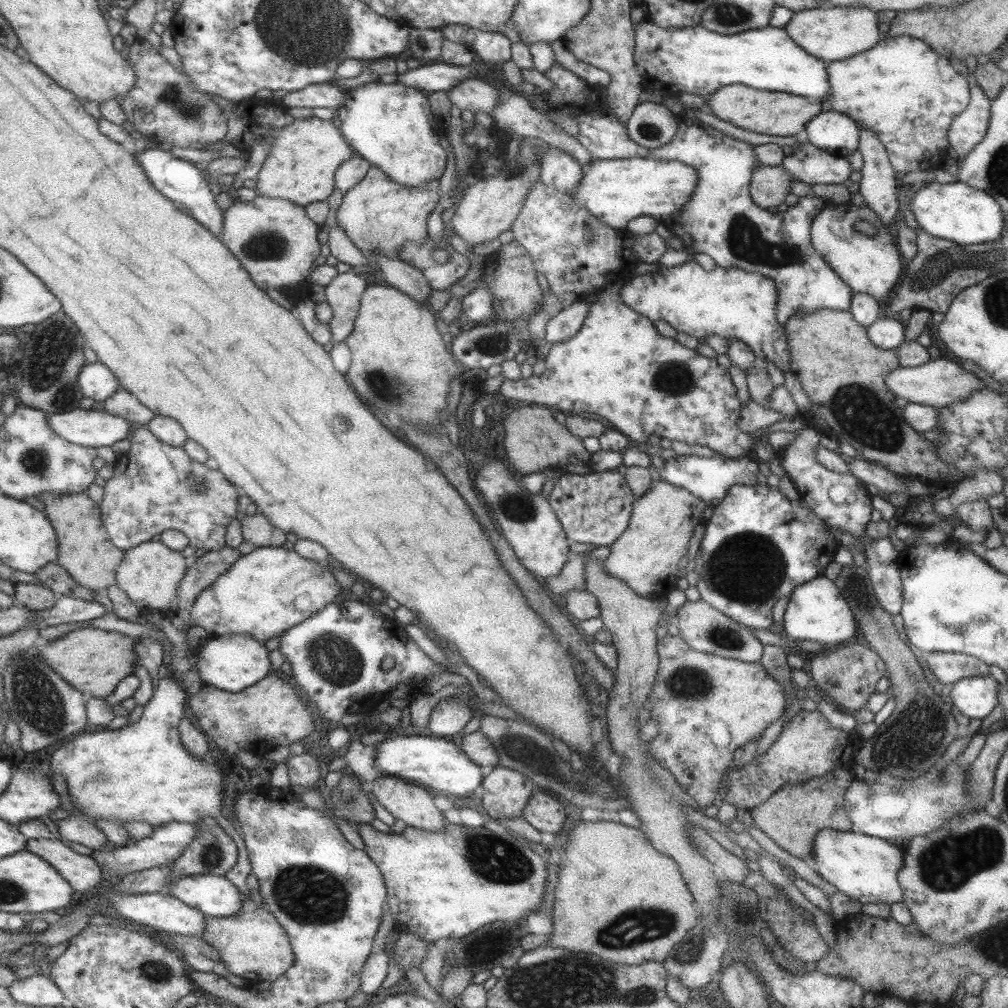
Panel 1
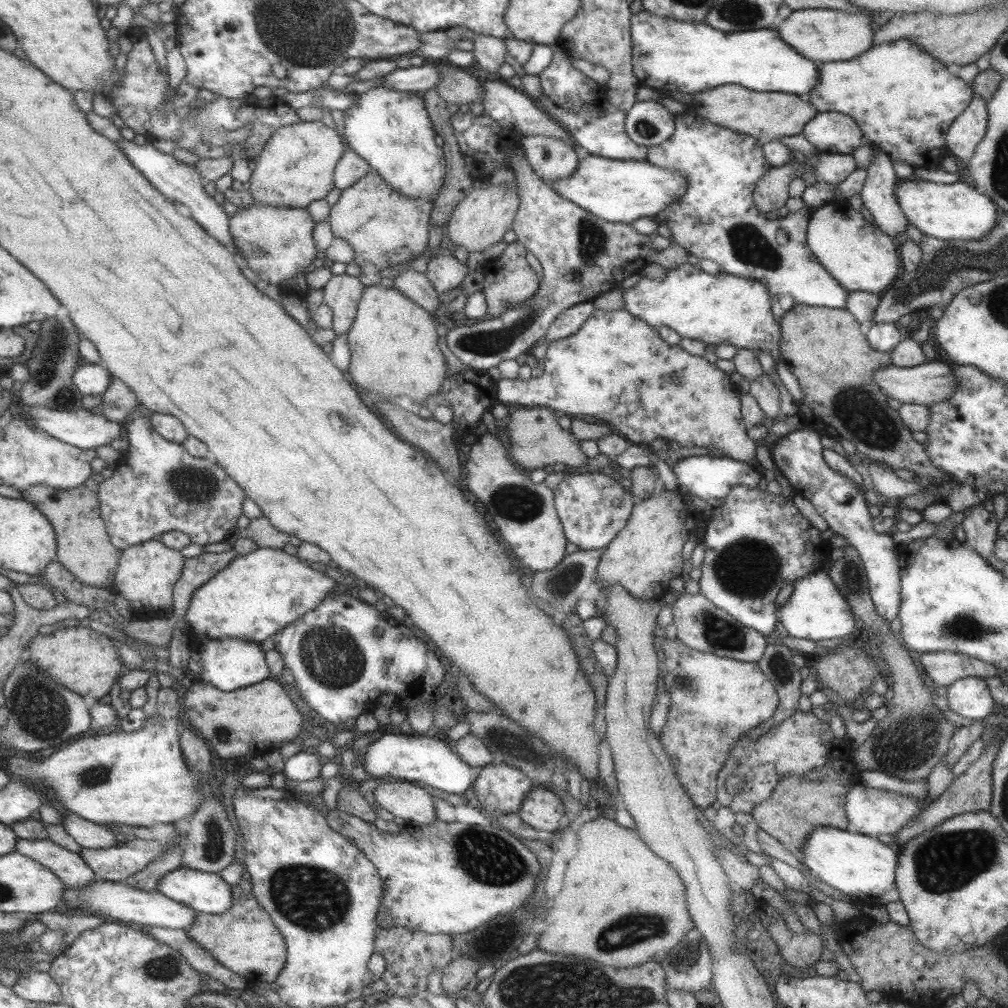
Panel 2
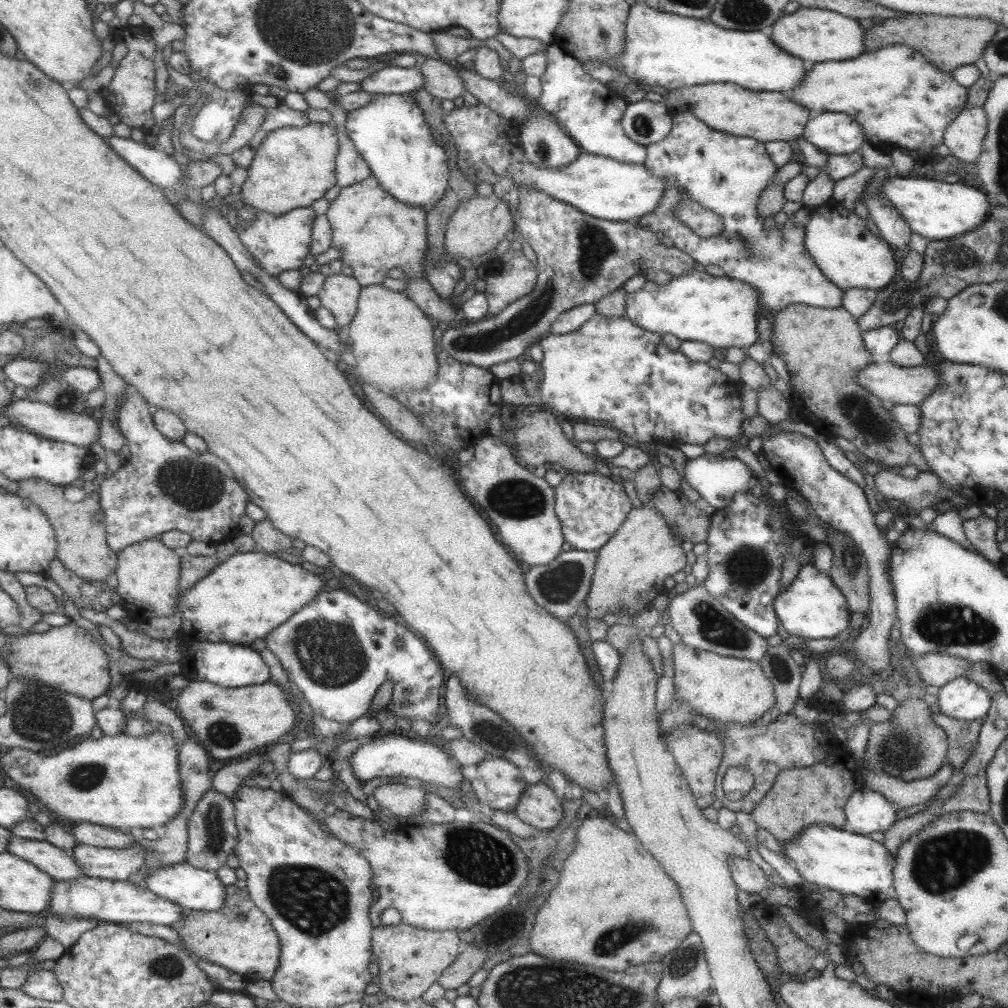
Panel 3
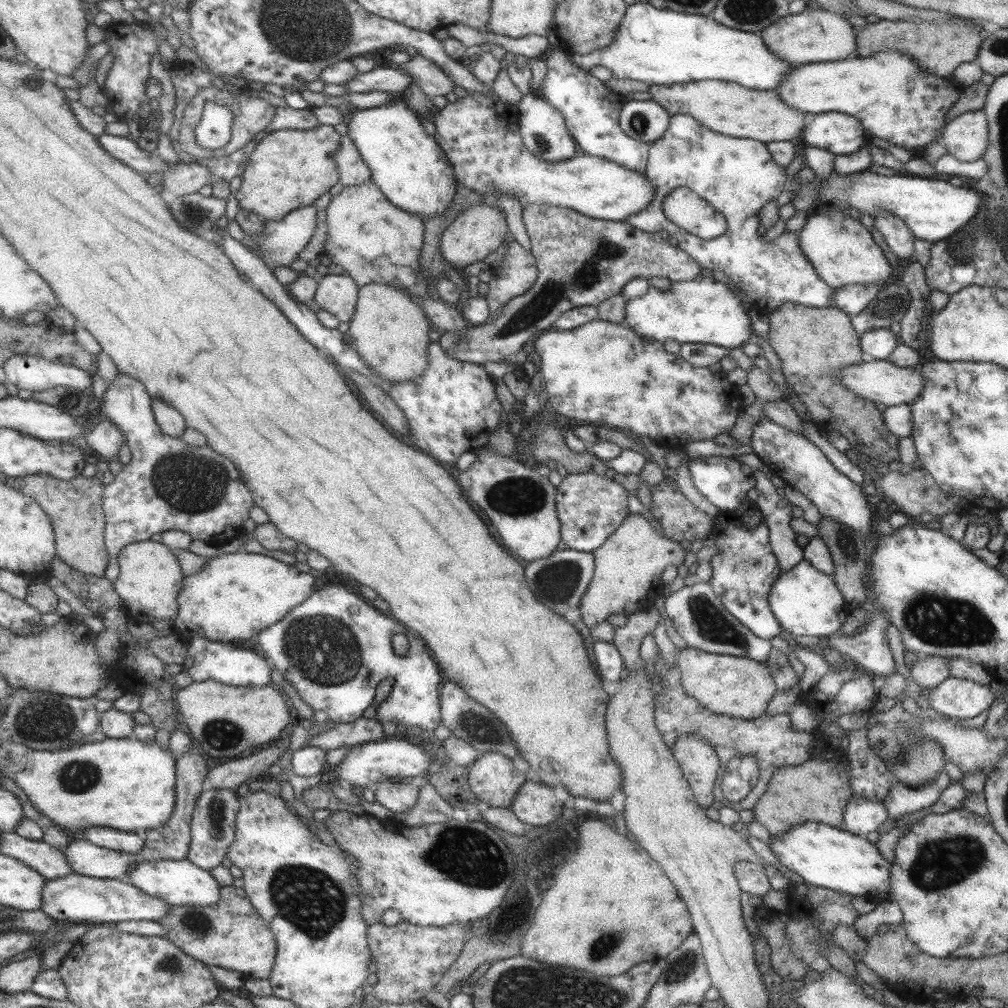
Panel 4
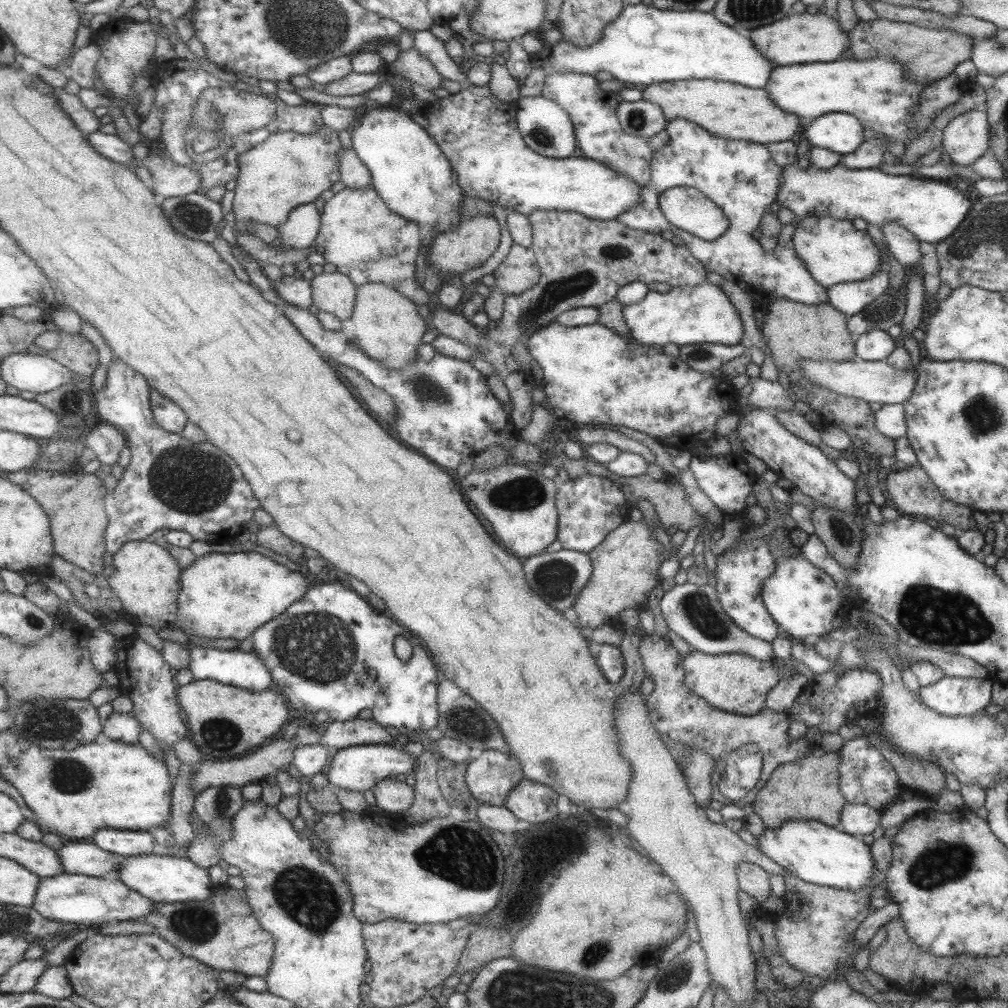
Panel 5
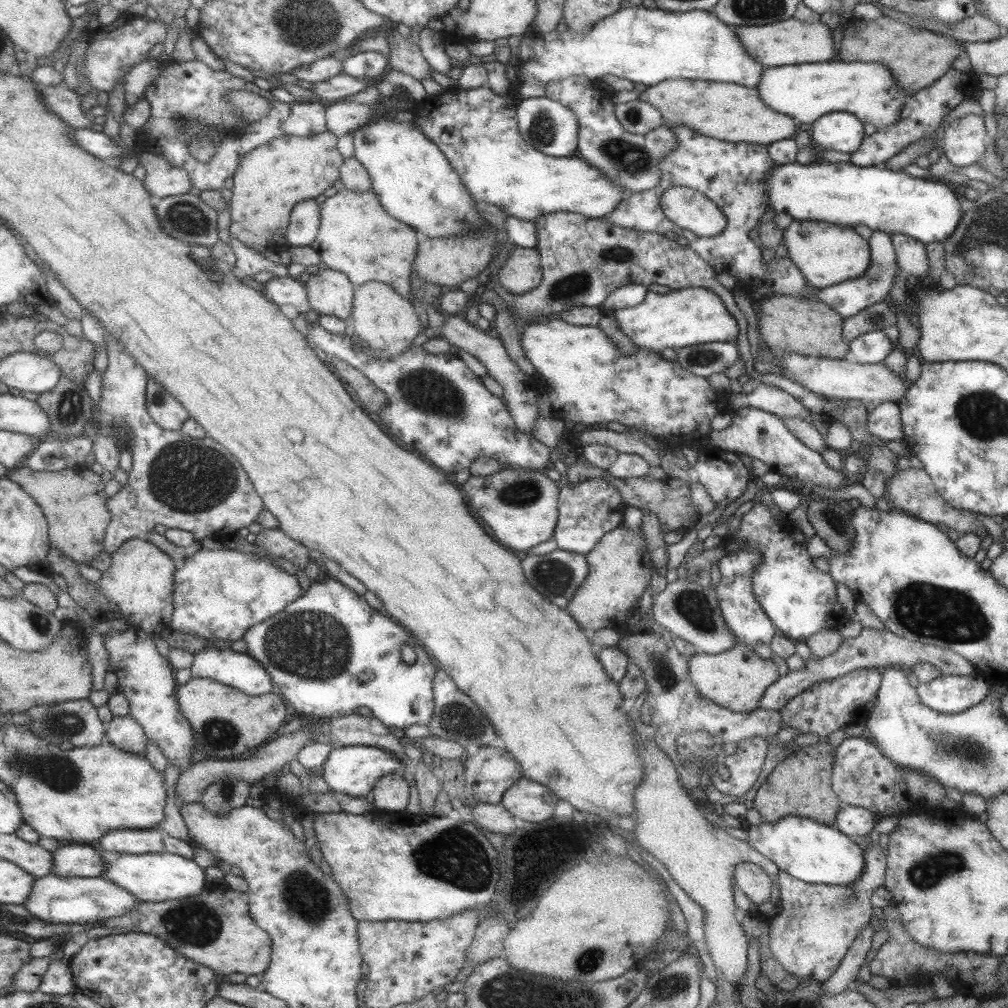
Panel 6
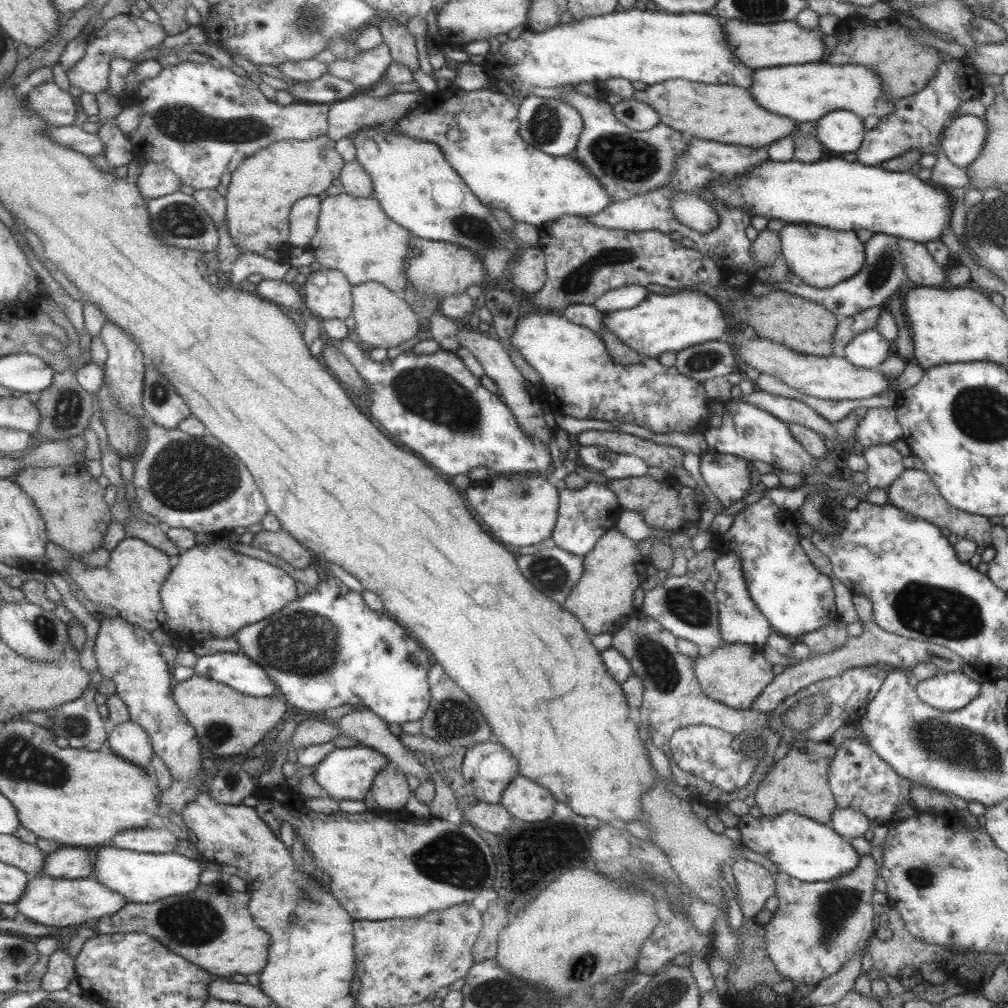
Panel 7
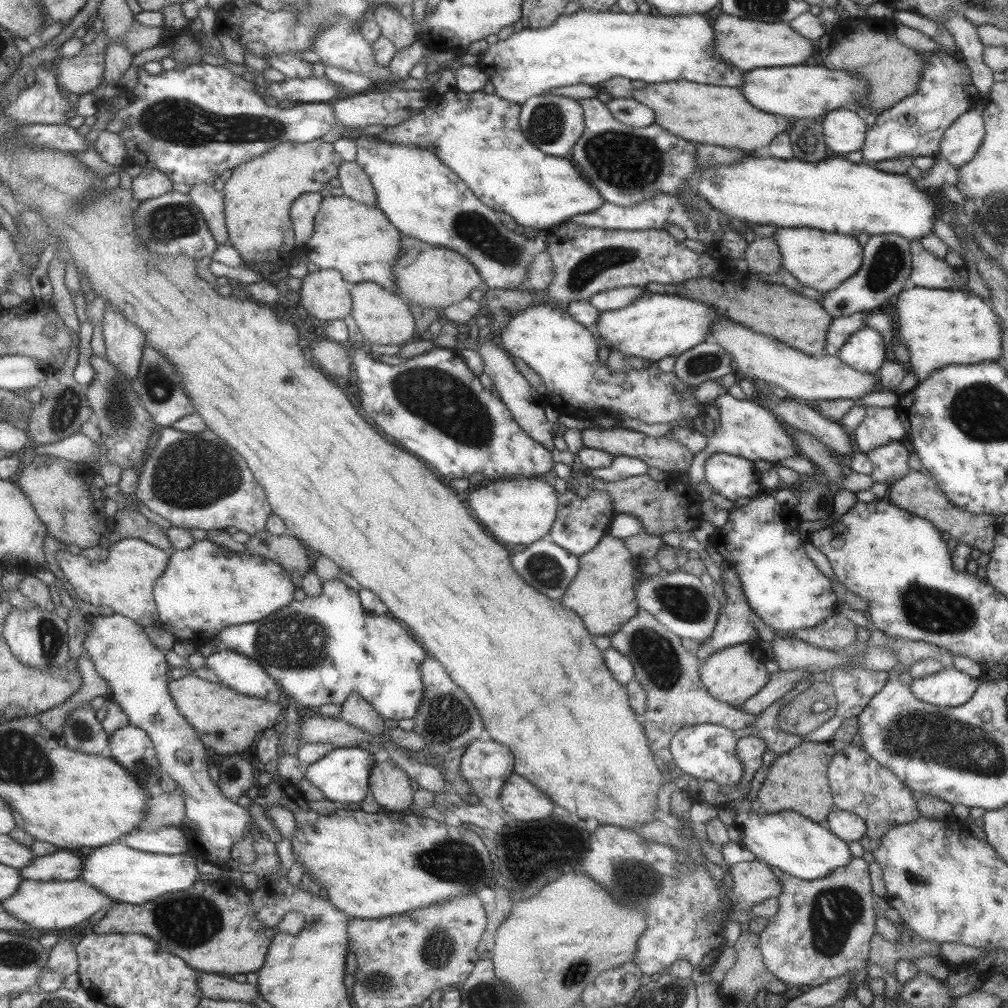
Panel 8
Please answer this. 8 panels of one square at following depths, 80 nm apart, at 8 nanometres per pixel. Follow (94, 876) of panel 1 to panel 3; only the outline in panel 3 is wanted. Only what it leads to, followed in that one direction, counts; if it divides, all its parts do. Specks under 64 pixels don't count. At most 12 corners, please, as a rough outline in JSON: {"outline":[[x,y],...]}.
{"outline":[[13,835],[8,851],[57,881],[85,875],[75,856],[47,839]]}

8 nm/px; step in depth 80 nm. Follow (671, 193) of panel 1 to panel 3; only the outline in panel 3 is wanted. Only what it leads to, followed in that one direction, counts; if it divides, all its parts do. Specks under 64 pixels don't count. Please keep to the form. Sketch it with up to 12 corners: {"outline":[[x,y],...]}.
{"outline":[[483,103],[442,121],[473,185],[511,178],[588,216],[636,221],[665,181],[641,164],[579,153],[530,163]]}

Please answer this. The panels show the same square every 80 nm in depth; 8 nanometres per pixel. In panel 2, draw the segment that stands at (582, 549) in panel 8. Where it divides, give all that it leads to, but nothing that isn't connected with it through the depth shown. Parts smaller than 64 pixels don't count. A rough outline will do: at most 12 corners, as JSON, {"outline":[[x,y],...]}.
{"outline":[[599,471],[565,475],[554,507],[565,538],[605,548],[636,499]]}

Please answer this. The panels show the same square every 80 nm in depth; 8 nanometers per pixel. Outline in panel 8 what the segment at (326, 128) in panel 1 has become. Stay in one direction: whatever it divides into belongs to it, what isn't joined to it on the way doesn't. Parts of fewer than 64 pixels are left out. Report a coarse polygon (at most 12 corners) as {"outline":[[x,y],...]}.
{"outline":[[279,143],[224,183],[242,262],[283,266],[293,200],[328,188],[332,143]]}

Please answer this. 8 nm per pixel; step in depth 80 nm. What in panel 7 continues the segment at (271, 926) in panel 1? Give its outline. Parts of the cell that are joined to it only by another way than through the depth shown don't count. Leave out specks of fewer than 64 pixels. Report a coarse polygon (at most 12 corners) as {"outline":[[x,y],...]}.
{"outline":[[221,881],[102,916],[220,977],[265,966],[247,891]]}

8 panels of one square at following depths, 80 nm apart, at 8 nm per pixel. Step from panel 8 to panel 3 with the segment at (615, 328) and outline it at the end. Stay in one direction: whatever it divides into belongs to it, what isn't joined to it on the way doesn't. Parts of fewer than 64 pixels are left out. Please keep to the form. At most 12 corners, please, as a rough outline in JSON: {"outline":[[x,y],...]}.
{"outline":[[693,269],[626,293],[633,325],[715,349],[757,341],[758,294]]}

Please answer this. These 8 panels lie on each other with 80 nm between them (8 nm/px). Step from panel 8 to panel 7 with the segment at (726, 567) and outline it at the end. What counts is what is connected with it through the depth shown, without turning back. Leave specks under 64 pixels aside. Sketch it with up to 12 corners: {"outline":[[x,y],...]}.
{"outline":[[740,560],[714,562],[720,642],[762,646],[773,628]]}

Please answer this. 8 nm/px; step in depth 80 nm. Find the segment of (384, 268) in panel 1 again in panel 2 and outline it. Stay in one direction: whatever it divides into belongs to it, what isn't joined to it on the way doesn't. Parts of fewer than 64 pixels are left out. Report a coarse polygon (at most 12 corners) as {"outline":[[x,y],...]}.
{"outline":[[403,269],[393,287],[433,315],[440,296],[425,274]]}

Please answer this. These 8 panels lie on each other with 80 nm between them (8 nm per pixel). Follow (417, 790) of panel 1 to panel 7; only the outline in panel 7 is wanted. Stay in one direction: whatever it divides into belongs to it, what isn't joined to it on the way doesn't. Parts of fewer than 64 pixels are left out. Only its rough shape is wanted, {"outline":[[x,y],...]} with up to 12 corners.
{"outline":[[392,763],[377,771],[370,792],[377,808],[403,810],[411,796]]}

